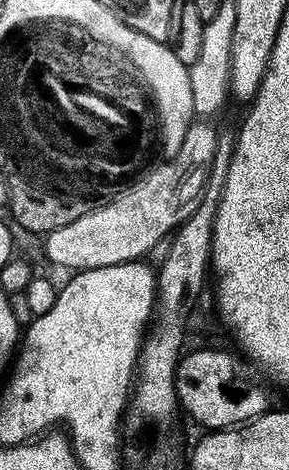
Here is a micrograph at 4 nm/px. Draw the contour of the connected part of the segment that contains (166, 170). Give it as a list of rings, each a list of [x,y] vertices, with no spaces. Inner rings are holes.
[[[192,122],[181,150],[170,162],[145,173],[132,188],[112,195],[99,209],[77,218],[77,222],[46,233],[48,258],[63,268],[82,270],[129,264],[146,257],[157,242],[168,239],[193,214],[203,194],[205,177],[211,171],[219,138],[220,133],[215,132],[211,122]]]

